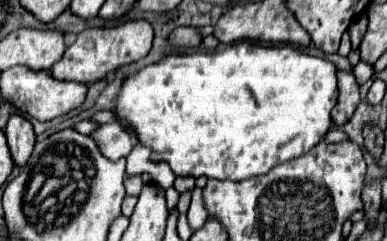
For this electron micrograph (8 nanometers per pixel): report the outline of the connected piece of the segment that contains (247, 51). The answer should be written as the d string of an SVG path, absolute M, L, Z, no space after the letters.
M247 40L231 44L225 50L215 52L215 54L209 54L209 52L185 52L183 54L181 50L175 50L171 54L167 54L165 58L161 58L159 62L149 64L135 74L129 74L123 80L123 86L117 94L117 102L115 102L113 112L115 112L117 120L123 124L125 130L131 128L131 134L137 138L137 142L141 146L151 148L151 152L153 152L151 160L153 162L167 162L175 176L193 176L193 178L205 176L205 178L217 178L217 180L245 180L245 178L251 178L251 176L267 174L273 166L305 154L305 150L311 150L329 132L329 128L333 126L331 124L331 110L337 102L335 70L337 70L335 64L331 64L323 58L303 54L293 46L275 46L273 48L273 46L261 46L261 44L247 42Z

